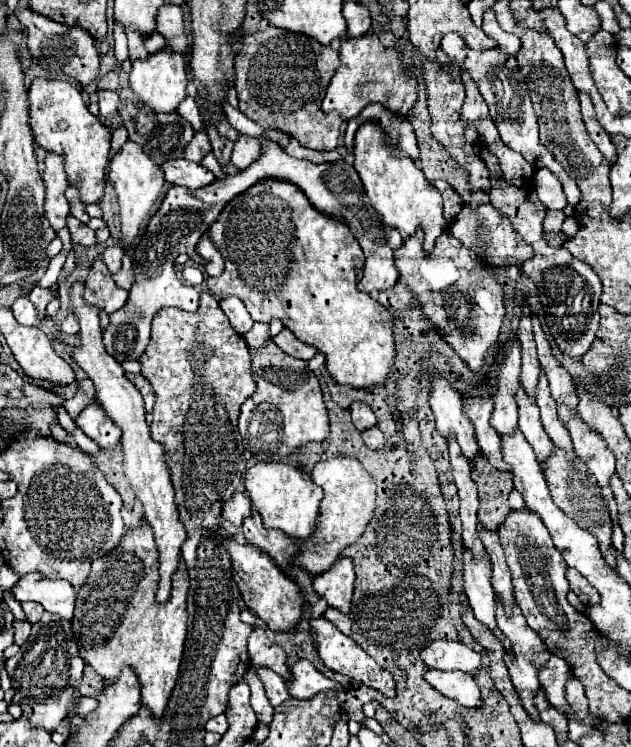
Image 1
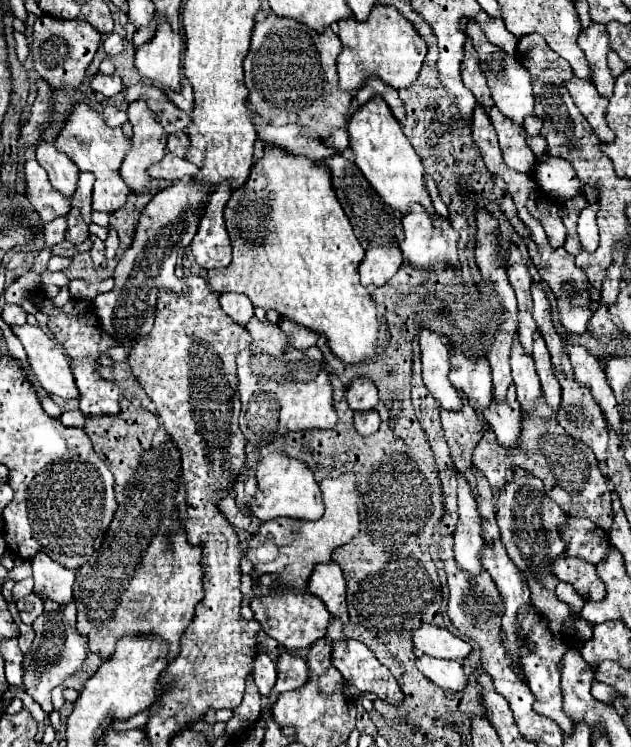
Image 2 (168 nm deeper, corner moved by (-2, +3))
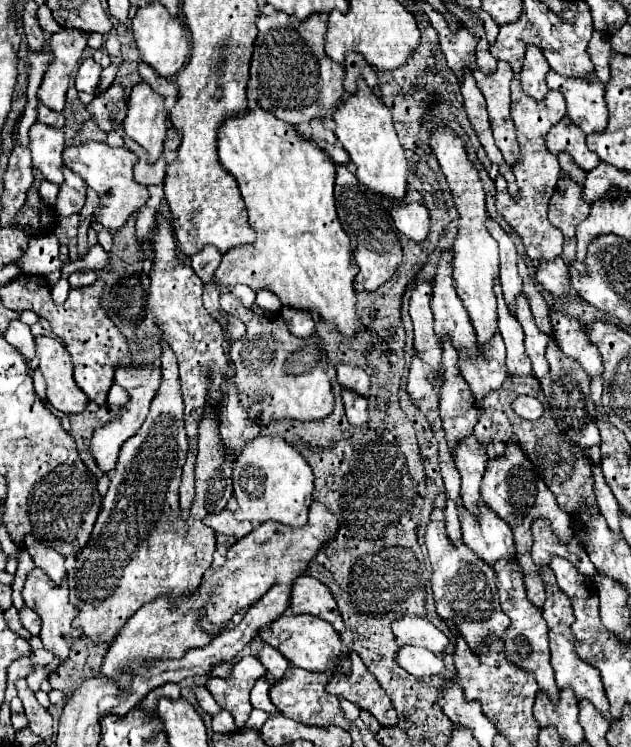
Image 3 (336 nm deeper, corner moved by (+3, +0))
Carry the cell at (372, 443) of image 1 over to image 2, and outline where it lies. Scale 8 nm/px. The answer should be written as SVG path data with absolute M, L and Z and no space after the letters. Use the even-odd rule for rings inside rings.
M375 409L355 413L355 429L359 435L373 435L379 429L379 415Z

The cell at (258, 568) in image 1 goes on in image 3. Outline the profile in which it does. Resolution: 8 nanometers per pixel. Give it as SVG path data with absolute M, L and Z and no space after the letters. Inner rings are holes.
M282 614L266 628L260 630L260 638L274 646L290 664L314 672L324 672L334 664L334 670L340 668L340 656L346 654L346 646L340 642L338 632L322 618L312 614Z

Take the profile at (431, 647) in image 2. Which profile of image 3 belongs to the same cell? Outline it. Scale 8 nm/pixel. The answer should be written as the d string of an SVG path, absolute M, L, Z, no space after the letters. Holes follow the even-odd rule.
M406 616L392 624L392 632L398 640L398 646L420 646L434 654L442 654L450 644L448 636L426 618Z

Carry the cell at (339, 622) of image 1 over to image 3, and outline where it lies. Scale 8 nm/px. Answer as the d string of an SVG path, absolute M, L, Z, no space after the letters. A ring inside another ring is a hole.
M292 666L292 670L286 672L284 680L276 682L270 688L270 700L282 712L282 716L300 720L306 726L320 726L320 728L340 726L342 730L350 730L350 720L344 716L340 708L340 698L326 692L326 682L328 682L328 674L324 672L310 672Z

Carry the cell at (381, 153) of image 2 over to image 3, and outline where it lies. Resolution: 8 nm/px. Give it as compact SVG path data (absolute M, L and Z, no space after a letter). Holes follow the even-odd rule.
M358 78L358 92L344 100L340 108L334 112L336 122L336 138L342 142L344 150L350 156L350 162L354 164L354 172L360 178L362 184L366 184L376 194L404 200L408 192L408 162L404 148L396 136L394 122L390 110L384 106L384 102L372 94L364 78Z

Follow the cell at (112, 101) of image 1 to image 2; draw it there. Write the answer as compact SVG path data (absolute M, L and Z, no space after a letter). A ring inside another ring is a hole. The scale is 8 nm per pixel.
M97 73L89 79L89 85L93 91L99 91L107 97L113 97L117 93L123 91L123 85L121 85L121 77L119 75L103 75L103 73Z

